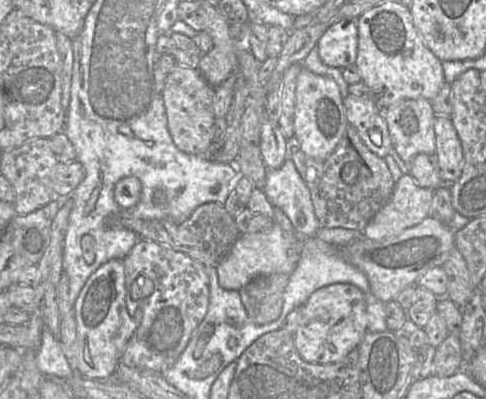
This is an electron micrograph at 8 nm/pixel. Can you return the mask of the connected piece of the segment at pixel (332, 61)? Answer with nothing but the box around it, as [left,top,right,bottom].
[315,18,357,68]

